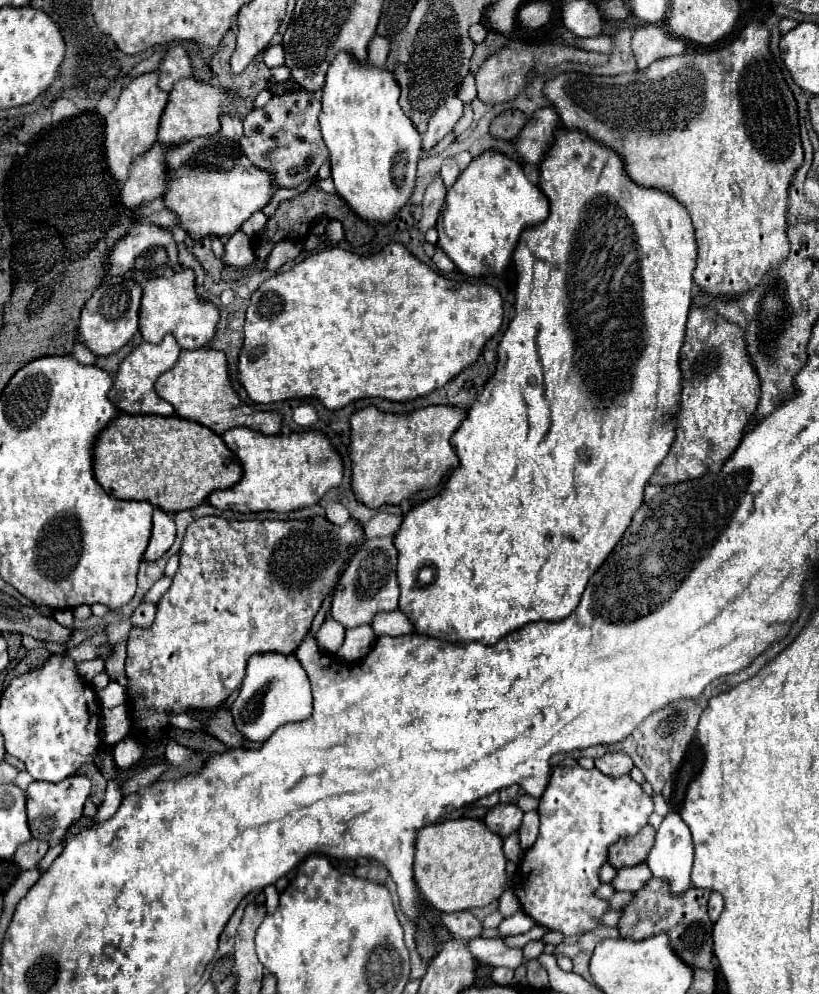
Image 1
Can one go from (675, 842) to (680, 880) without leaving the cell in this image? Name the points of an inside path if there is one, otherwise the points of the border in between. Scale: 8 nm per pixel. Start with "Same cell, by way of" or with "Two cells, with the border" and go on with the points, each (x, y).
Same cell, by way of (678, 861)

